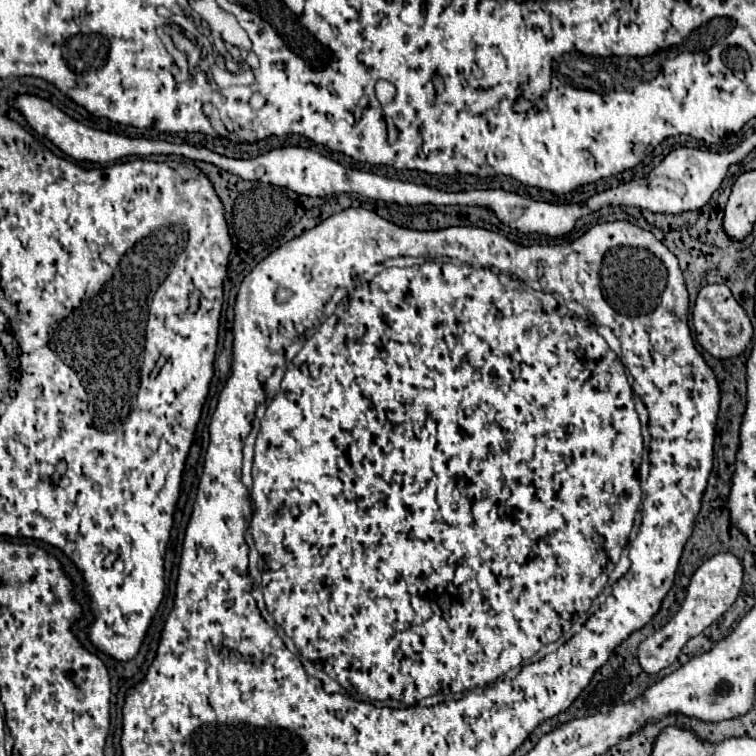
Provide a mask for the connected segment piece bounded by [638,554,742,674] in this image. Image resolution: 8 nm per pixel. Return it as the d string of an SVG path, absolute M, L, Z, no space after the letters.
M716 554L710 560L706 560L694 572L686 592L686 600L678 610L678 614L638 646L638 662L642 670L648 674L658 674L660 670L672 666L680 650L686 646L686 642L702 634L716 618L720 618L734 604L734 600L740 594L740 586L742 586L742 564L734 554Z

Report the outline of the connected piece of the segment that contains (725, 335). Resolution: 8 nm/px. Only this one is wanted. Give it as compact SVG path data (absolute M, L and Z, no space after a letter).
M708 284L698 292L698 298L692 310L692 320L694 320L698 344L716 360L730 360L734 356L740 356L750 344L754 334L752 322L746 316L744 308L734 300L732 292L724 284Z

